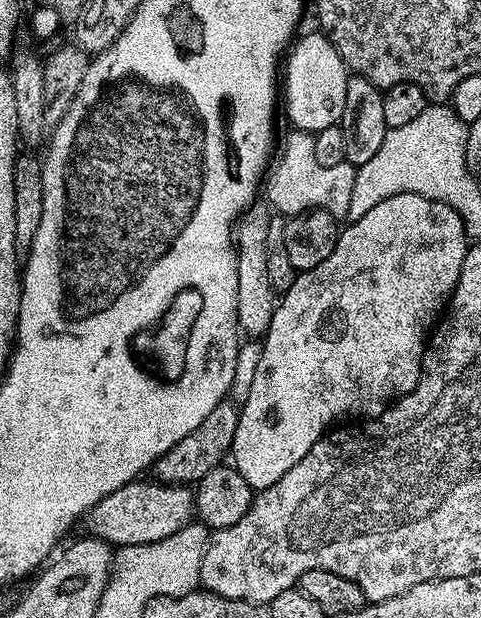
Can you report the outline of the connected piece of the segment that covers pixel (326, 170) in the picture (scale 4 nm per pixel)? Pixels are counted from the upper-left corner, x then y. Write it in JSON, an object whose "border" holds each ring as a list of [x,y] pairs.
{"border":[[[293,130],[292,134],[282,145],[278,157],[271,162],[264,177],[264,195],[270,201],[269,206],[279,214],[289,217],[309,211],[314,207],[324,207],[332,213],[334,219],[343,220],[353,210],[352,190],[355,185],[357,168],[350,162],[328,167],[320,165],[316,159],[315,149],[318,137],[313,132]]]}

